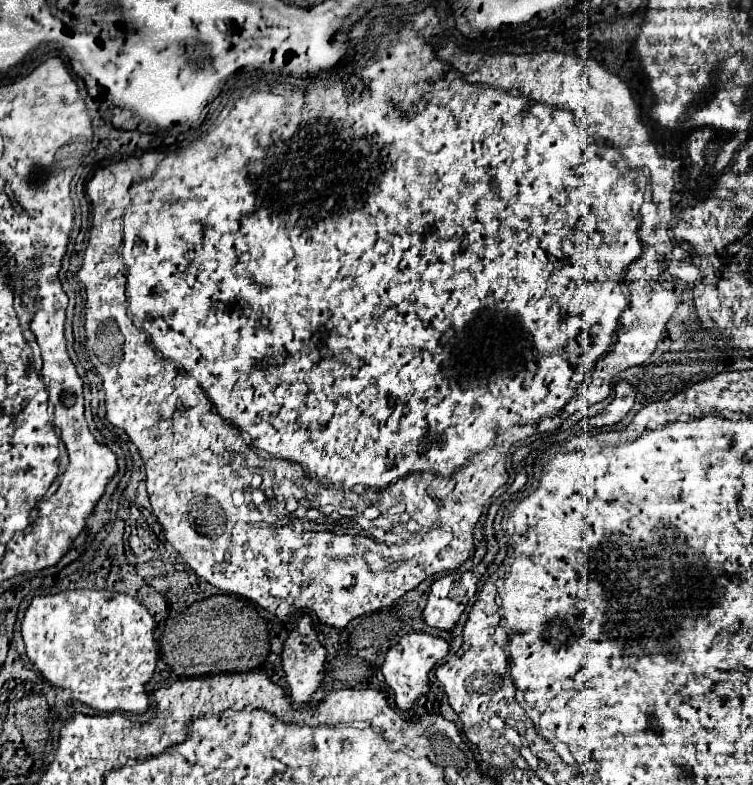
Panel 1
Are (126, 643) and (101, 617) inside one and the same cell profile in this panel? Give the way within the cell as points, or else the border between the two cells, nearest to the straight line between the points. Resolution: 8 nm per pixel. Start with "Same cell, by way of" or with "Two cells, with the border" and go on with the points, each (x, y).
Same cell, by way of (126, 620), (106, 611)

